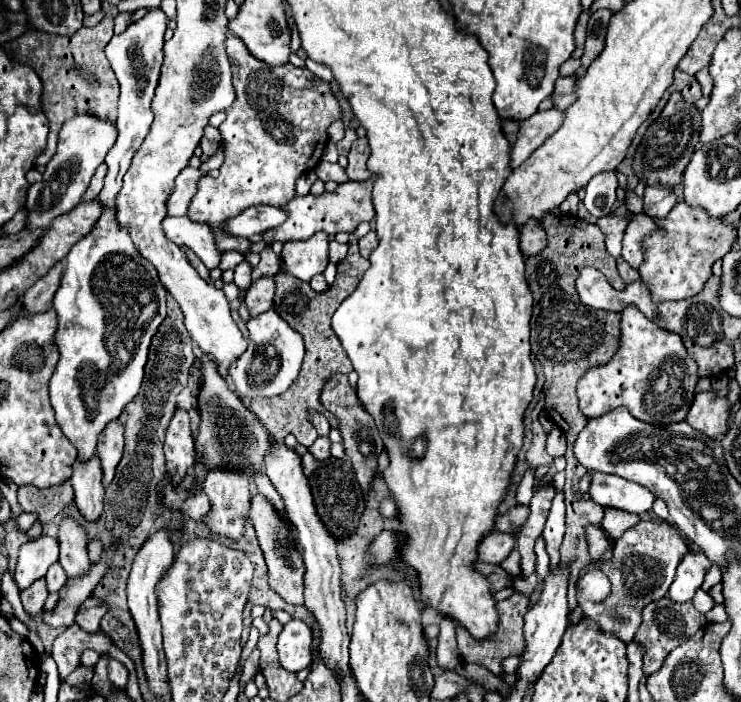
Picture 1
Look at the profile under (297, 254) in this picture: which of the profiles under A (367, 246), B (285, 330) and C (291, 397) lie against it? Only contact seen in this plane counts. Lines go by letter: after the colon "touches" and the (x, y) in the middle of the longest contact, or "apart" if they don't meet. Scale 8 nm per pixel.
A: apart
B: apart
C: touches (295, 277)

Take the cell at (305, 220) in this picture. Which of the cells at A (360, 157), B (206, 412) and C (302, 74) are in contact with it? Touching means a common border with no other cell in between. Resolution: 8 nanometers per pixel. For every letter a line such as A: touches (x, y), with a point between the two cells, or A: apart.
A: touches (359, 180)
B: apart
C: touches (289, 200)

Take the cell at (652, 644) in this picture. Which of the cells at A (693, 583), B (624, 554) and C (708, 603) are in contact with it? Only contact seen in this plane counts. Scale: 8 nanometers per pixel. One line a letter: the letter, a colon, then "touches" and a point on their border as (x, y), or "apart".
A: touches (677, 601)
B: touches (642, 610)
C: touches (697, 609)

